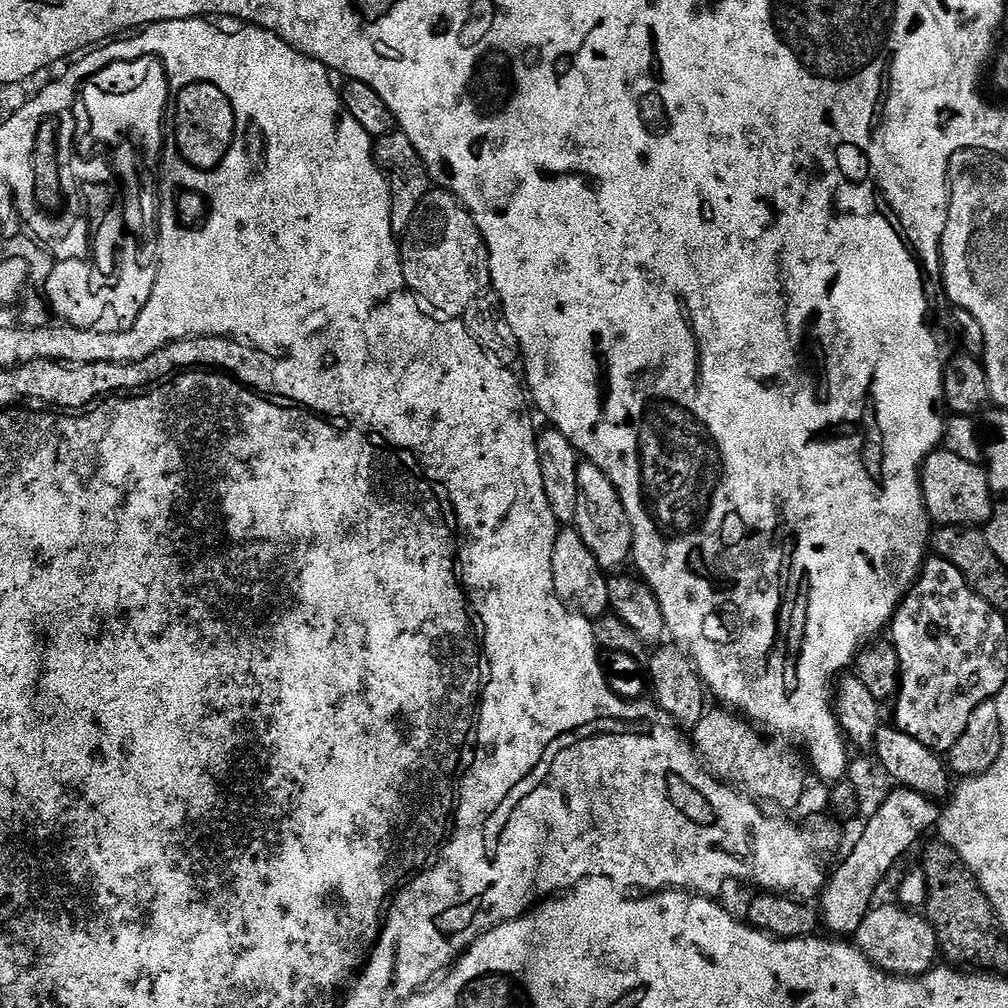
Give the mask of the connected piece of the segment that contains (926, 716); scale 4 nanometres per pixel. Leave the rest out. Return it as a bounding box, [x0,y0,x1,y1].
[890,558,1006,754]

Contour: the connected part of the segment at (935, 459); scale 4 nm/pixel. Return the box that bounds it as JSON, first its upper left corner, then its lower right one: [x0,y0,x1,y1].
[920,450,994,526]

